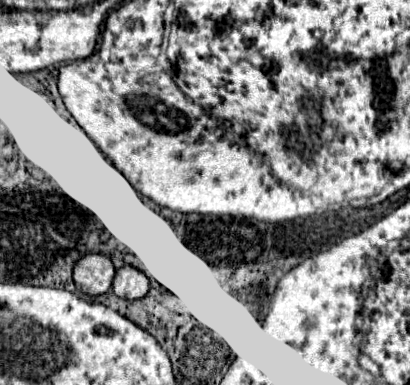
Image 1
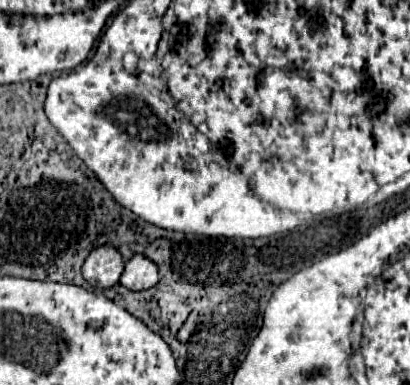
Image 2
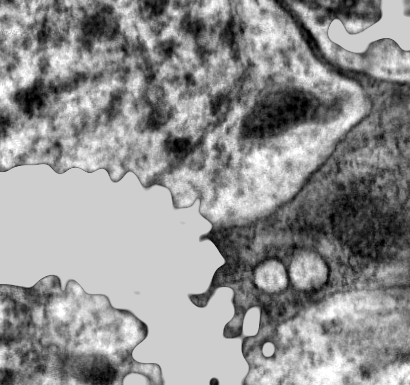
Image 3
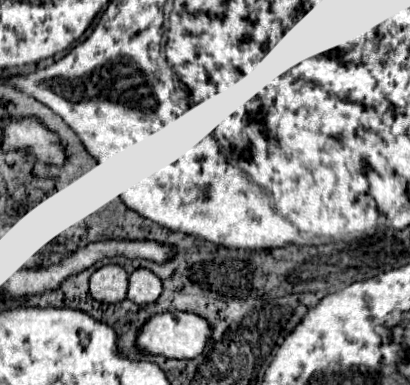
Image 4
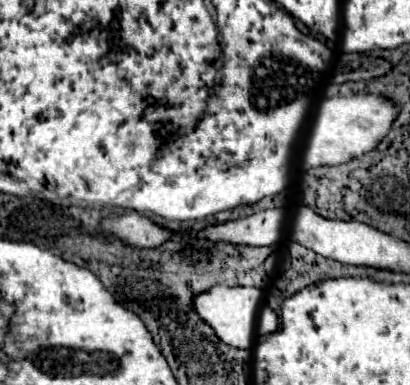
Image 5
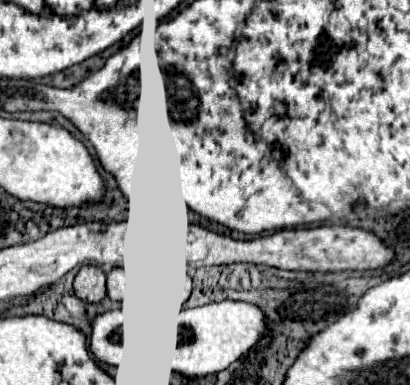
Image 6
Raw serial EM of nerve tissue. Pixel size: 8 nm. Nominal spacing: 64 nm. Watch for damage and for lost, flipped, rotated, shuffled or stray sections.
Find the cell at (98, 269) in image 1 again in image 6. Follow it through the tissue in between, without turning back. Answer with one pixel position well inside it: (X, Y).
(90, 285)

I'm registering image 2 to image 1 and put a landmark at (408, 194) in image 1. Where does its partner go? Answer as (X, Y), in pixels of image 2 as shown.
(401, 201)

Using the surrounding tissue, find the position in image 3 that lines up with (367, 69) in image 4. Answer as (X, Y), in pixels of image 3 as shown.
(60, 45)

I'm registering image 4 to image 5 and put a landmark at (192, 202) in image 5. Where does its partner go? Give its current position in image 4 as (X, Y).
(229, 224)

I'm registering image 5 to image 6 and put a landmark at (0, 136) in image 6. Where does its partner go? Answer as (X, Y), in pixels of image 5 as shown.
(375, 108)

